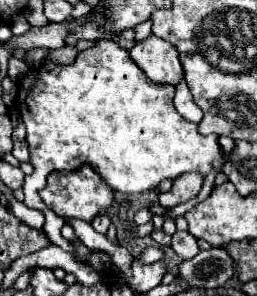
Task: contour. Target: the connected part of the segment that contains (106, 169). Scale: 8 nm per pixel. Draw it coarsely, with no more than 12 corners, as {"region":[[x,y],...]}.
{"region":[[103,38],[19,82],[35,172],[89,164],[121,194],[223,172],[219,136]]}

